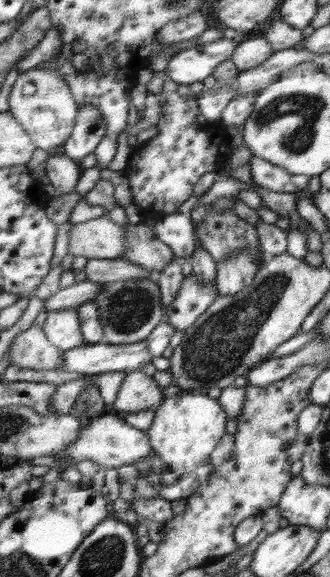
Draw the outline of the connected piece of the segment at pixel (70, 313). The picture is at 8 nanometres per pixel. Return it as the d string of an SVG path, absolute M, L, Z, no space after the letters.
M76 309L48 313L42 331L46 340L64 352L86 345L80 329L80 316Z

